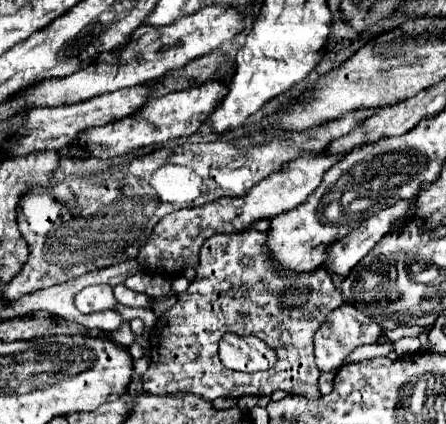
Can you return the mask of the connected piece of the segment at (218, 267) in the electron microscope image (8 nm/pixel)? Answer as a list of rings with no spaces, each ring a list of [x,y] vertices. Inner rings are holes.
[[[250,228],[248,232],[236,234],[214,234],[200,250],[200,266],[196,270],[196,278],[186,292],[176,298],[176,304],[164,312],[156,326],[150,332],[150,368],[142,376],[144,392],[150,394],[176,394],[176,392],[192,392],[200,394],[204,400],[214,400],[218,396],[240,398],[240,396],[272,394],[284,390],[288,394],[300,394],[310,400],[320,398],[318,392],[318,368],[314,364],[314,334],[326,322],[326,316],[344,304],[342,292],[332,284],[330,274],[324,268],[304,274],[278,276],[274,274],[272,264],[266,262],[268,252],[264,250],[266,234]],[[226,332],[236,334],[254,334],[276,350],[277,362],[272,370],[242,374],[230,372],[222,366],[218,358],[218,340]]]

